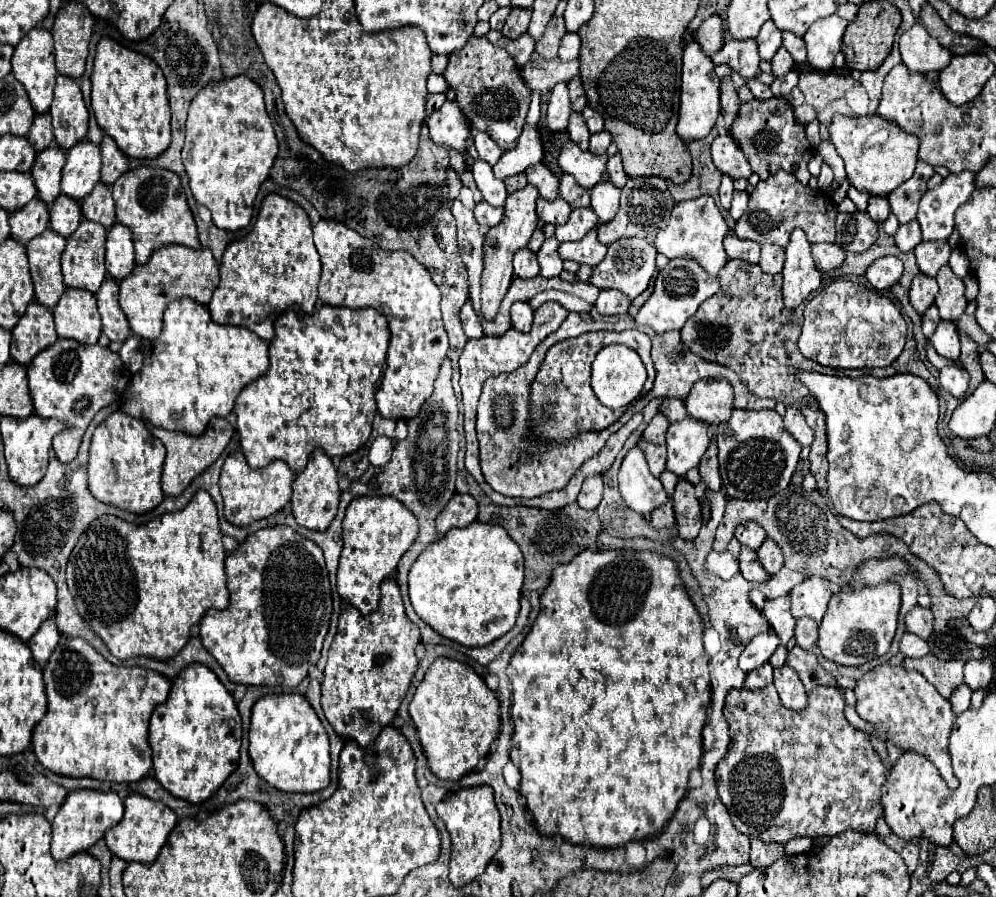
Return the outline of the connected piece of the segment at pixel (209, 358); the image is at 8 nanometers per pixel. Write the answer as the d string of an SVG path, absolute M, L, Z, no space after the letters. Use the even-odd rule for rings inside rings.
M190 297L172 301L164 311L164 329L162 335L148 343L144 365L138 373L134 373L132 381L122 393L122 411L130 417L144 419L154 427L162 427L168 431L182 431L188 435L204 433L208 421L212 417L226 417L240 389L252 383L256 377L268 371L268 341L256 337L256 333L244 327L218 325L212 321L206 305L198 305Z

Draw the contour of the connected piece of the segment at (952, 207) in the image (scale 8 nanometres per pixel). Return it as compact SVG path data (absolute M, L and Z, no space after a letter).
M976 173L950 175L940 187L928 189L920 201L918 223L924 241L946 241L954 231L954 213L976 189Z

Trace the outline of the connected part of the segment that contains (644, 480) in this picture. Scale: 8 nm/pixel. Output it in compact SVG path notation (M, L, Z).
M638 445L632 447L624 457L618 481L624 503L642 517L648 517L654 509L670 501L660 479L652 477L652 473L648 471L644 451Z

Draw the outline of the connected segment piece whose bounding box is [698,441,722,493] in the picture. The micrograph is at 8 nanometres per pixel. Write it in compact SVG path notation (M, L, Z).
M712 441L708 451L704 453L700 465L698 465L698 471L700 471L700 479L706 483L706 489L710 491L720 491L722 483L720 483L720 473L718 473L718 461L716 461L716 443Z

